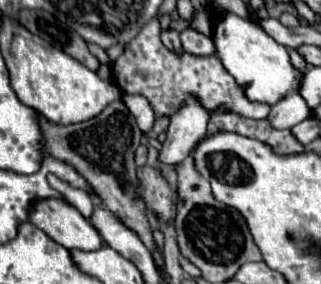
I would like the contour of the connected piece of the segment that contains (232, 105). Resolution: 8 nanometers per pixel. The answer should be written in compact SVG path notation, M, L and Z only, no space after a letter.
M156 17L138 33L136 39L126 45L126 51L118 57L118 61L114 61L112 73L122 91L148 97L156 115L172 115L180 107L180 101L188 97L188 93L196 93L196 97L200 97L200 101L204 101L210 111L216 111L220 105L228 105L230 111L250 119L266 119L270 113L268 105L256 105L248 101L244 93L240 93L240 85L236 85L234 77L224 69L216 55L192 57L184 53L182 57L176 57L172 51L168 51L160 41Z

